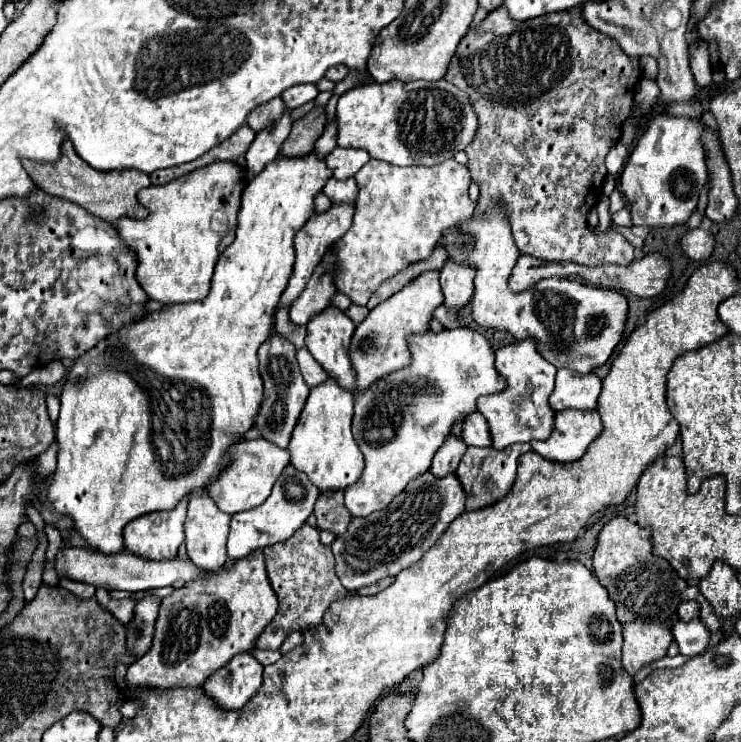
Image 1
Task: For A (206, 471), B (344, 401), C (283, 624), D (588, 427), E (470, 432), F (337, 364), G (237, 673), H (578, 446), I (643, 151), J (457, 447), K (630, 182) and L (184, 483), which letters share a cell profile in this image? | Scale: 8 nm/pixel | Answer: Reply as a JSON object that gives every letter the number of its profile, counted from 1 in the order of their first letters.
{"A":1,"B":2,"C":3,"D":4,"E":5,"F":6,"G":7,"H":4,"I":8,"J":9,"K":8,"L":1}

